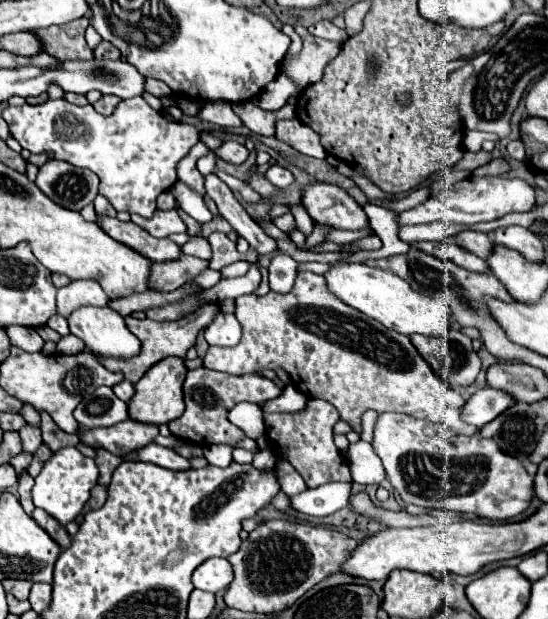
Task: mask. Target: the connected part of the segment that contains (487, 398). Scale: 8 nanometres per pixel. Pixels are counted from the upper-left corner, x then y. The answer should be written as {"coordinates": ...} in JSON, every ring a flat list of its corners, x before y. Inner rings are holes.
{"coordinates":[[482,388,476,394,472,394,470,400,464,404,462,420,466,424,482,428,484,424,494,420,498,414,502,414,512,404,514,400,508,394,500,390,492,390,492,388]]}

